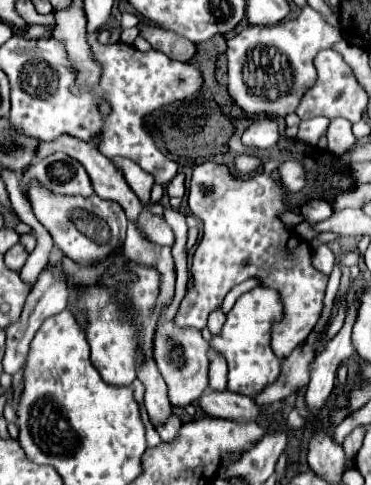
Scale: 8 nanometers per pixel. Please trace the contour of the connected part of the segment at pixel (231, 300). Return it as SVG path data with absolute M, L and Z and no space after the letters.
M248 279L231 289L231 291L226 295L224 301L222 303L222 311L225 315L232 309L236 300L240 295L244 294L245 292L250 291L254 287L258 285L255 279Z

